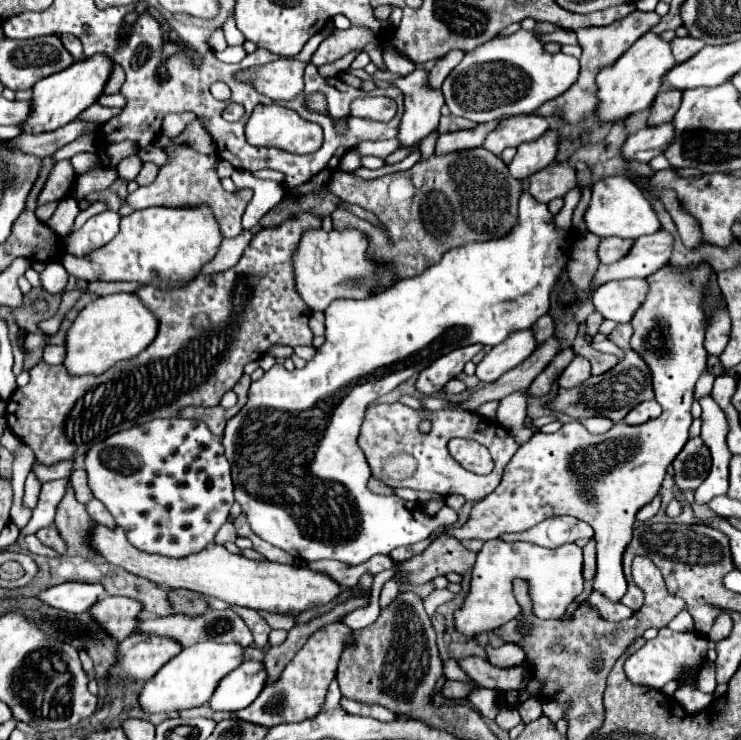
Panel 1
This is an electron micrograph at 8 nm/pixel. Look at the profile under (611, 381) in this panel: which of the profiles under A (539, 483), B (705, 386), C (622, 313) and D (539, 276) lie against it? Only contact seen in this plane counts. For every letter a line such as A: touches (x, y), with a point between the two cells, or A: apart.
A: touches (647, 367)
B: apart
C: apart
D: apart

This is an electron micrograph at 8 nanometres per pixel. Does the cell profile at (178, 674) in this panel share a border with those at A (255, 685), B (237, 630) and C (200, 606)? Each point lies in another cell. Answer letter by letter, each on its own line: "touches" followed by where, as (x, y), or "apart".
A: touches (225, 676)
B: touches (217, 642)
C: apart

